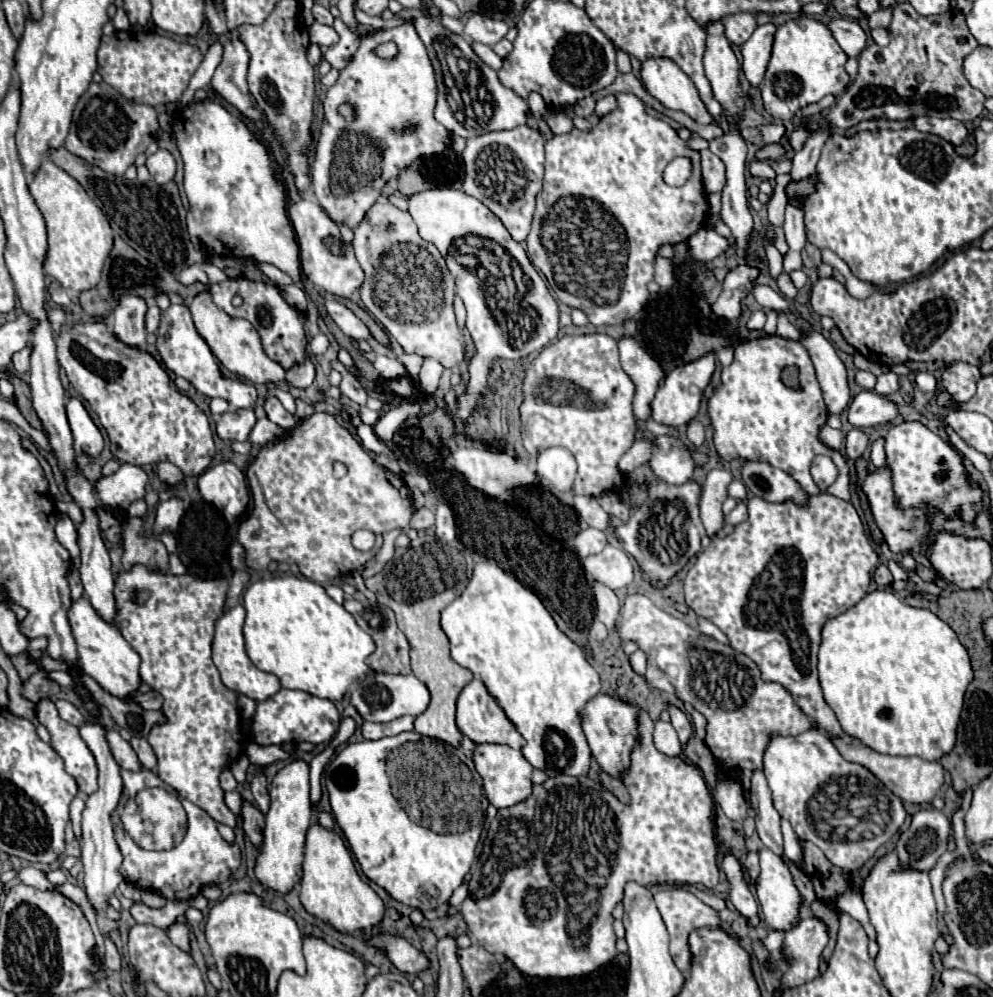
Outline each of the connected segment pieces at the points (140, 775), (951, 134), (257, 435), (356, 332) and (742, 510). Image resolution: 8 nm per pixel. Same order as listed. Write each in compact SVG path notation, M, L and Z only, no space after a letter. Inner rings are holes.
M141 768L137 772L131 772L131 770L121 770L121 776L123 776L123 782L125 782L125 788L123 788L123 798L129 800L133 794L137 794L139 790L143 788L167 788L157 774L153 774L151 770L147 768Z
M921 116L921 118L915 118L913 124L917 130L941 136L943 140L951 142L953 146L961 146L969 134L965 124L959 120L953 120L953 118L925 118L925 116Z
M263 412L259 414L251 434L249 434L249 442L253 444L259 444L259 446L265 446L267 442L273 442L281 436L281 428L277 424L273 424Z
M327 300L325 308L329 312L329 316L335 320L335 324L353 340L369 340L371 332L367 330L367 326L343 304L339 304L337 300Z
M739 502L739 504L731 510L731 514L725 516L725 522L729 522L729 524L735 526L735 524L741 524L745 518L747 518L747 506L745 506L743 502Z

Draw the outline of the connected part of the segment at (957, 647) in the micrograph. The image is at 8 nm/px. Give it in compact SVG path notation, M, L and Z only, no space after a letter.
M891 590L869 592L853 608L849 608L847 612L827 620L823 630L821 630L819 682L821 682L823 694L825 694L825 702L833 708L839 724L843 726L843 730L849 736L859 738L865 746L869 746L869 748L873 748L873 750L877 750L881 754L889 754L889 756L921 756L923 760L929 760L929 762L935 762L943 754L947 754L955 746L955 732L957 732L957 724L959 724L959 714L961 714L961 708L963 708L965 690L971 684L971 680L973 680L973 668L971 668L967 650L961 646L955 632L943 620L939 620L931 610L913 608L913 606L901 602Z

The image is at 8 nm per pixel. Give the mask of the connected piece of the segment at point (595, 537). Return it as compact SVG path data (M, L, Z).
M587 528L575 536L575 552L579 558L587 558L599 554L607 546L607 536L601 530Z

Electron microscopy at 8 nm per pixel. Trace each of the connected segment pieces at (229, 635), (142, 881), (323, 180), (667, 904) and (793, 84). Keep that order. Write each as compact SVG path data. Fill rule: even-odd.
M239 604L235 608L231 608L229 612L225 612L217 624L215 624L215 638L213 638L213 662L221 674L221 680L227 688L245 694L247 698L255 700L255 702L263 702L267 698L271 698L273 694L277 694L281 690L277 676L263 672L259 668L253 666L253 662L249 660L249 656L245 654L245 640L243 640L243 620L245 620L245 608Z
M183 800L183 808L189 818L189 834L185 834L183 842L171 850L165 852L149 852L139 848L133 838L123 830L123 824L119 820L119 814L113 814L113 828L115 828L115 840L123 854L121 874L125 880L135 884L137 888L145 888L151 892L157 892L165 896L167 900L191 900L195 898L203 886L209 884L223 884L229 880L229 876L239 868L241 864L241 850L235 842L227 842L215 826L215 820L195 806L189 800Z
M403 24L361 36L359 50L341 70L337 84L329 88L323 102L325 120L311 166L313 194L333 222L353 230L373 206L389 178L395 178L401 168L409 166L419 156L441 154L451 146L451 134L433 118L435 98L435 72L413 26ZM385 42L395 42L399 48L399 54L391 60L379 58L375 52L377 46ZM343 102L355 106L357 116L353 122L345 122L337 114L337 108ZM405 124L413 124L415 132L393 132L401 130Z
M665 890L655 894L655 904L663 916L667 932L671 936L671 956L675 966L689 976L689 944L687 936L699 924L707 926L721 926L729 930L727 922L717 918L717 912L705 906L699 898L685 890Z
M803 14L777 26L771 60L761 82L765 112L771 114L773 120L789 122L797 110L819 102L825 94L839 96L849 86L849 76L845 72L847 58L849 56L833 38L833 32L815 18Z

